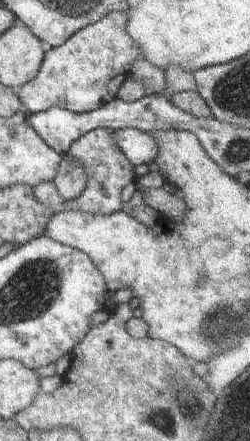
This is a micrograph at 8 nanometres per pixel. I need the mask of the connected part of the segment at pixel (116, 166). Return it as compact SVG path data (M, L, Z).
M96 129L84 134L68 149L67 155L77 159L84 165L84 173L87 177L87 185L79 198L65 200L57 192L54 181L42 181L33 186L34 197L47 205L53 213L64 213L65 211L79 211L91 213L92 215L111 216L123 211L121 200L122 190L130 182L136 182L133 164L126 158L126 155L119 149L114 140L113 130Z

